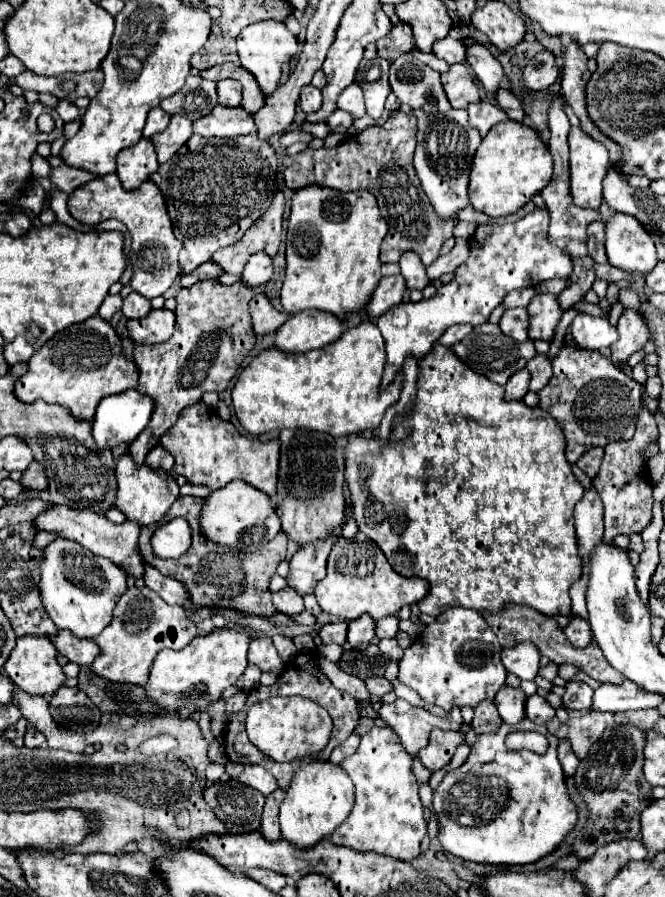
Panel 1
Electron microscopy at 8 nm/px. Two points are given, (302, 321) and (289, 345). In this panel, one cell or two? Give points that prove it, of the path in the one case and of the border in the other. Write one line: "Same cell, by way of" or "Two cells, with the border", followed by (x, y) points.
Same cell, by way of (299, 333)

